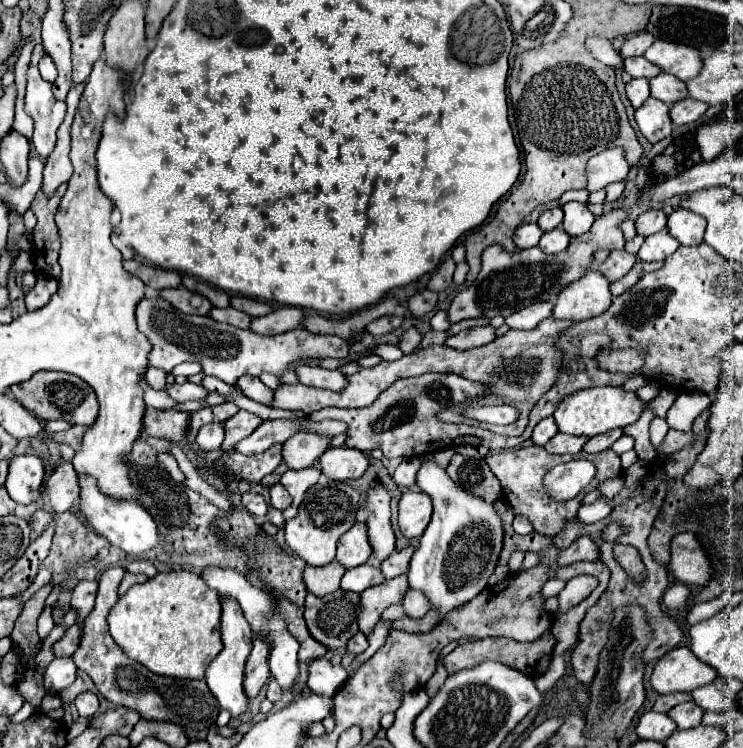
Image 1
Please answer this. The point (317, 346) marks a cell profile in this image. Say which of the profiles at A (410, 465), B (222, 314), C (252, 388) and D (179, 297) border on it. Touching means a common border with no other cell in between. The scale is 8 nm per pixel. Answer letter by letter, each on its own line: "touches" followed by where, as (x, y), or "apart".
A: apart
B: touches (227, 323)
C: touches (245, 375)
D: touches (178, 309)

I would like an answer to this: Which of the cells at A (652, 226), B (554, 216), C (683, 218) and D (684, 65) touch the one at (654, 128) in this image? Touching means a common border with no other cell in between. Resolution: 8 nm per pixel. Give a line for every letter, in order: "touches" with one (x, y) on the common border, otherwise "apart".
A: apart
B: apart
C: apart
D: apart

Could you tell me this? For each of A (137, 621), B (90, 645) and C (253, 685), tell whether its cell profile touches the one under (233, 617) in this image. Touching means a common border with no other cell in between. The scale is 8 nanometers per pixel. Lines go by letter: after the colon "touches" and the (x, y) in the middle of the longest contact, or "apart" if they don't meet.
A: touches (220, 638)
B: touches (212, 693)
C: touches (244, 669)

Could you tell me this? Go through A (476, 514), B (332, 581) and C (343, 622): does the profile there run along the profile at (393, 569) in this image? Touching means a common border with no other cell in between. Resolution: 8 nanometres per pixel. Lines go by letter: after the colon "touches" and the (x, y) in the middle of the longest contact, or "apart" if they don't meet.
A: touches (410, 559)
B: apart
C: apart

